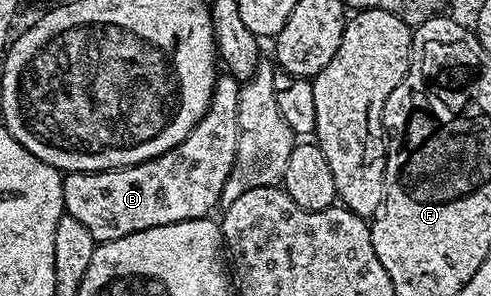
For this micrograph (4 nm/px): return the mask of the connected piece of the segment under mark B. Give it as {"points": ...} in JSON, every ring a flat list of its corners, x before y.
{"points":[[223,72,216,77,213,96,209,100,209,108,205,116,169,152,136,166,118,166,116,170,85,170,63,174,63,208,66,214,73,216,80,224,85,224,89,236,98,244,121,240,121,236,129,236,133,232,141,232,145,228,157,228,165,224,177,224,194,218,205,218,219,205,219,197,235,167,237,156,237,140,239,125,237,124,237,100,239,99,240,82]]}

